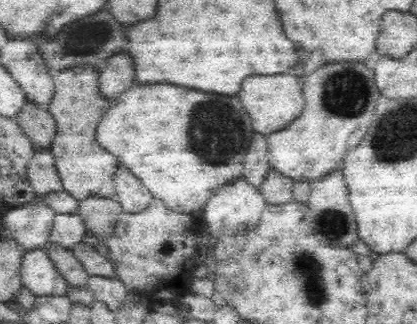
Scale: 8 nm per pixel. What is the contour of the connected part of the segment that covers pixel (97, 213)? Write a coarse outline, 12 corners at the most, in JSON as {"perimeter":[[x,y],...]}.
{"perimeter":[[114,199],[78,201],[86,231],[110,238],[123,212]]}

